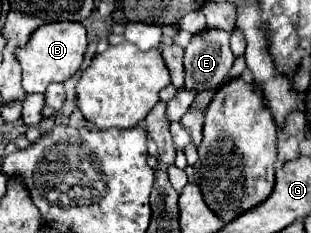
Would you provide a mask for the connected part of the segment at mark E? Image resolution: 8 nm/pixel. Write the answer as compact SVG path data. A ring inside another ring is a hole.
M203 30L185 48L185 90L215 90L235 62L229 48L229 32Z

